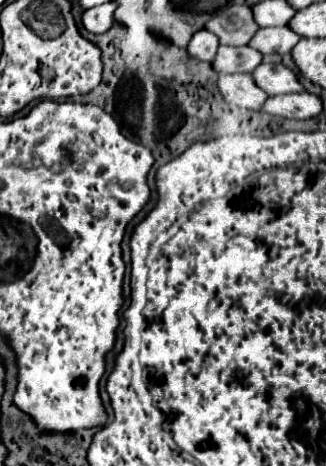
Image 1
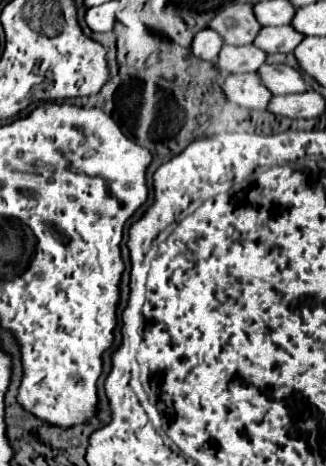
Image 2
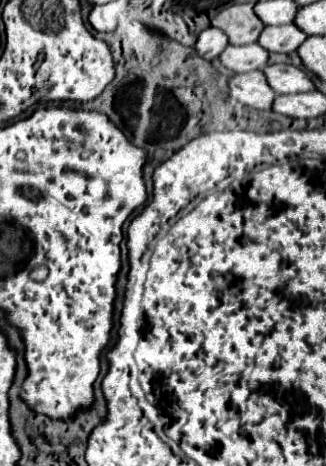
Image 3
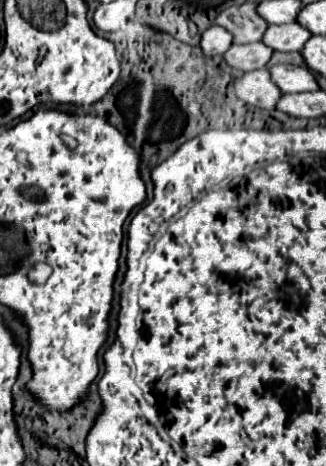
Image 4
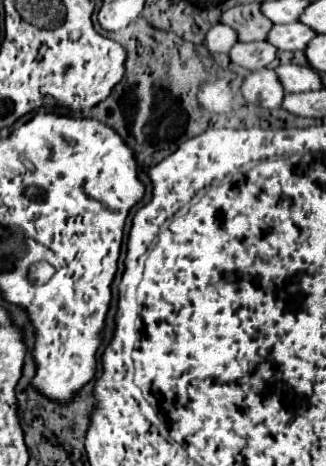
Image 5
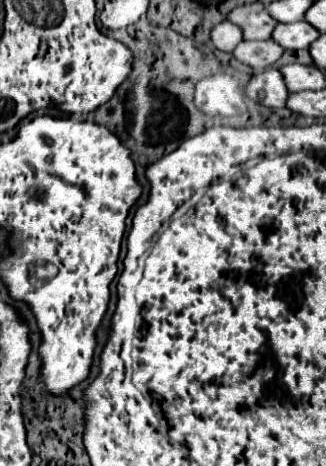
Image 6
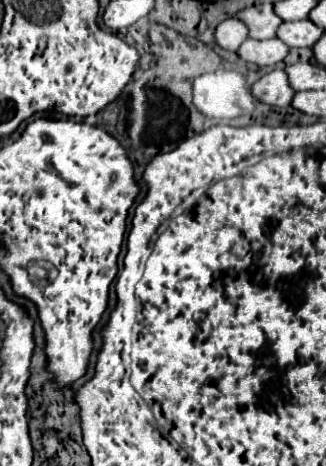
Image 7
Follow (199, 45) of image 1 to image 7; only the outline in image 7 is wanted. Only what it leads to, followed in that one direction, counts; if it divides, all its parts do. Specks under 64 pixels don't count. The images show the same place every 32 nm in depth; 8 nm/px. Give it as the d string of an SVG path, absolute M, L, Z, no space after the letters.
M232 18L224 20L214 30L214 40L224 50L234 52L246 38L248 38L248 30L244 28L244 24L240 24L238 20L232 20Z

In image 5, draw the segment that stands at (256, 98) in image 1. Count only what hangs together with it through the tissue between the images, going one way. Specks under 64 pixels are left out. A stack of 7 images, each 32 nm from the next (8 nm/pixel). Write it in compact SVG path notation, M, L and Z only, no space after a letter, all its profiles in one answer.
M270 68L246 74L240 84L240 94L246 102L258 104L262 108L278 108L284 98L284 90Z

